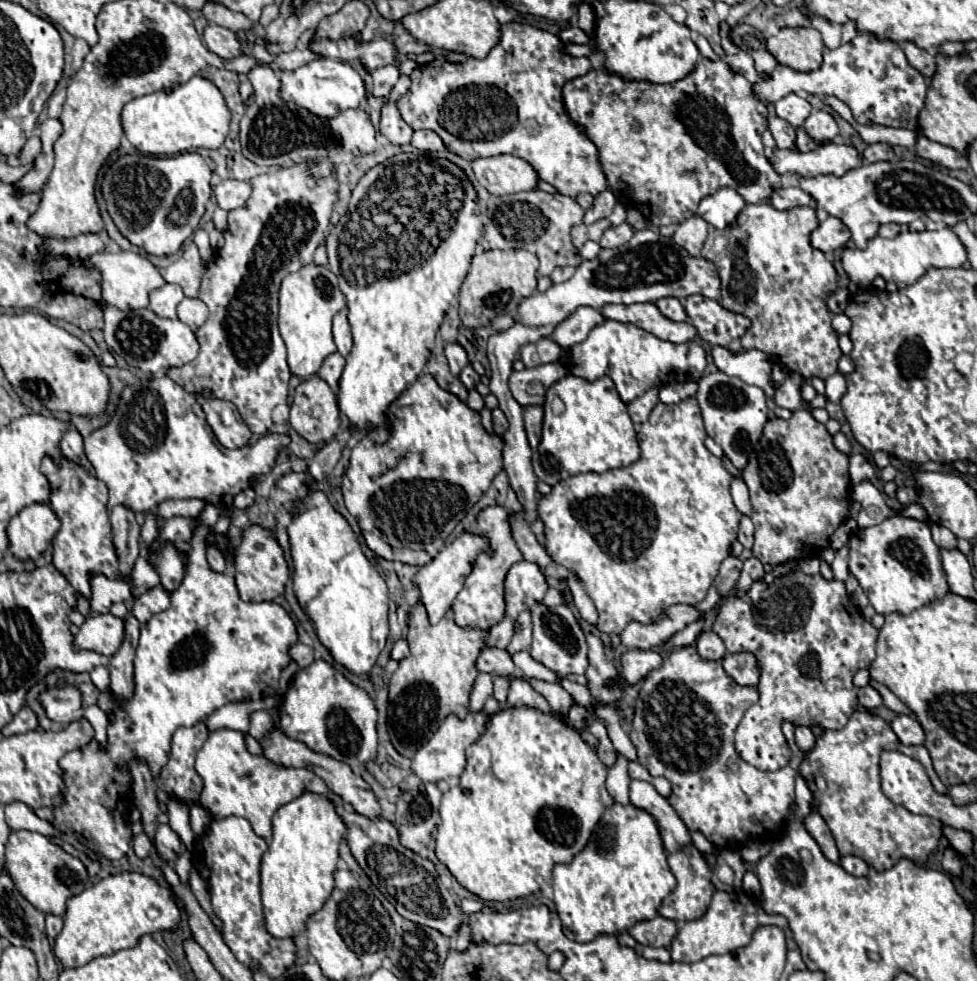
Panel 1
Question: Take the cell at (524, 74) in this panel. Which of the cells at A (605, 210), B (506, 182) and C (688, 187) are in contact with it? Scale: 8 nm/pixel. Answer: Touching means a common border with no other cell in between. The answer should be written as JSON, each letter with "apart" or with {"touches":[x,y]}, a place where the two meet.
{"A":{"touches":[601,192]},"B":{"touches":[516,156]},"C":{"touches":[584,127]}}

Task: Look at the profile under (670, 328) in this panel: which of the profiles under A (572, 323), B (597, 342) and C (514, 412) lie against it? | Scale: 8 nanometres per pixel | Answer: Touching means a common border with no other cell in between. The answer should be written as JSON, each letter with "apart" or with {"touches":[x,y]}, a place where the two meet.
{"A":{"touches":[602,313]},"B":{"touches":[649,332]},"C":{"touches":[627,304]}}

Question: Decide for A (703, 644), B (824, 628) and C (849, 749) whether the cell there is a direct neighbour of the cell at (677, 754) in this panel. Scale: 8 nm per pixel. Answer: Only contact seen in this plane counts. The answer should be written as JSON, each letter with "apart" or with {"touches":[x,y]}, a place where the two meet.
{"A":{"touches":[705,658]},"B":{"touches":[782,733]},"C":{"touches":[800,763]}}

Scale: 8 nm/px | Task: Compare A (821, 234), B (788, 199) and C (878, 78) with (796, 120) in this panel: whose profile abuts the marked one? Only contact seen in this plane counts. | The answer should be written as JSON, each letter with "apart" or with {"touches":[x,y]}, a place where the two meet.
{"A":"apart","B":"apart","C":{"touches":[788,94]}}

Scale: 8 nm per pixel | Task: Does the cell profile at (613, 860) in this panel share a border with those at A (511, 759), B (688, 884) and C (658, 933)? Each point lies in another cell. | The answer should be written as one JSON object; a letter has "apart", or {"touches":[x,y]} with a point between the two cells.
{"A":{"touches":[584,845]},"B":{"touches":[674,885]},"C":{"touches":[641,920]}}

